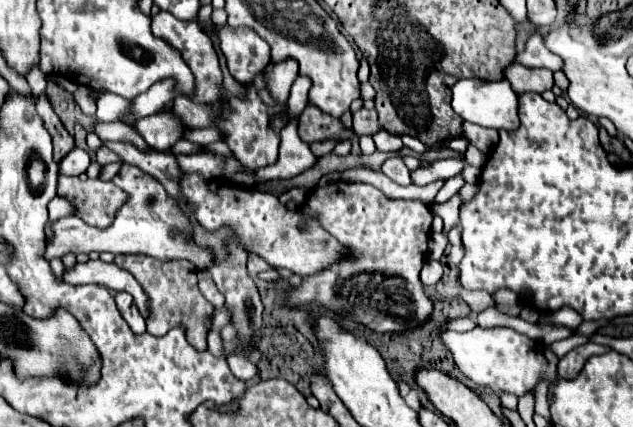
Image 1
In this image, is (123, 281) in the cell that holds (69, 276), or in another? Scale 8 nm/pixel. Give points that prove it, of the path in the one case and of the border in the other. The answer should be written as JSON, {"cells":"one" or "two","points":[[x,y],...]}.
{"cells":"one","points":[[96,272]]}

